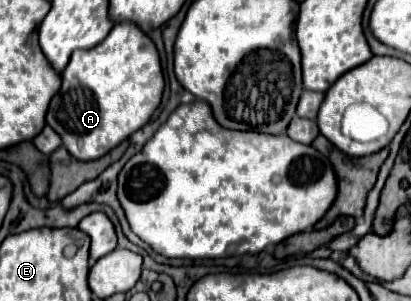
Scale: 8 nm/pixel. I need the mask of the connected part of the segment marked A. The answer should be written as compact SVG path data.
M116 24L96 48L70 56L70 64L62 72L62 86L50 102L46 124L58 132L64 148L76 160L98 160L150 120L162 92L164 76L154 42L134 24Z

